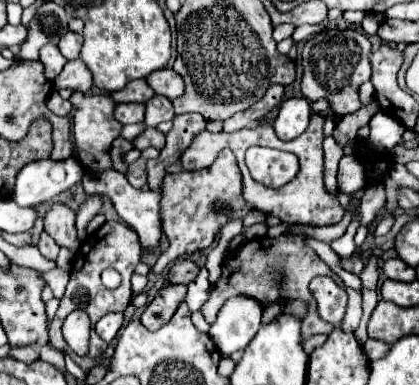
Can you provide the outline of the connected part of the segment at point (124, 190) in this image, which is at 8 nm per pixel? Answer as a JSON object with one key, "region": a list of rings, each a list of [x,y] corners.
{"region":[[[114,167],[110,169],[104,169],[100,171],[98,175],[88,175],[82,179],[82,187],[88,195],[96,195],[96,193],[102,193],[106,195],[114,207],[116,207],[116,213],[124,219],[124,223],[128,223],[140,237],[140,245],[142,245],[142,251],[150,251],[150,249],[156,249],[160,247],[160,241],[162,241],[162,219],[160,219],[160,201],[162,201],[162,191],[160,189],[154,189],[154,191],[140,191],[140,189],[134,189],[126,177],[116,171]]]}

